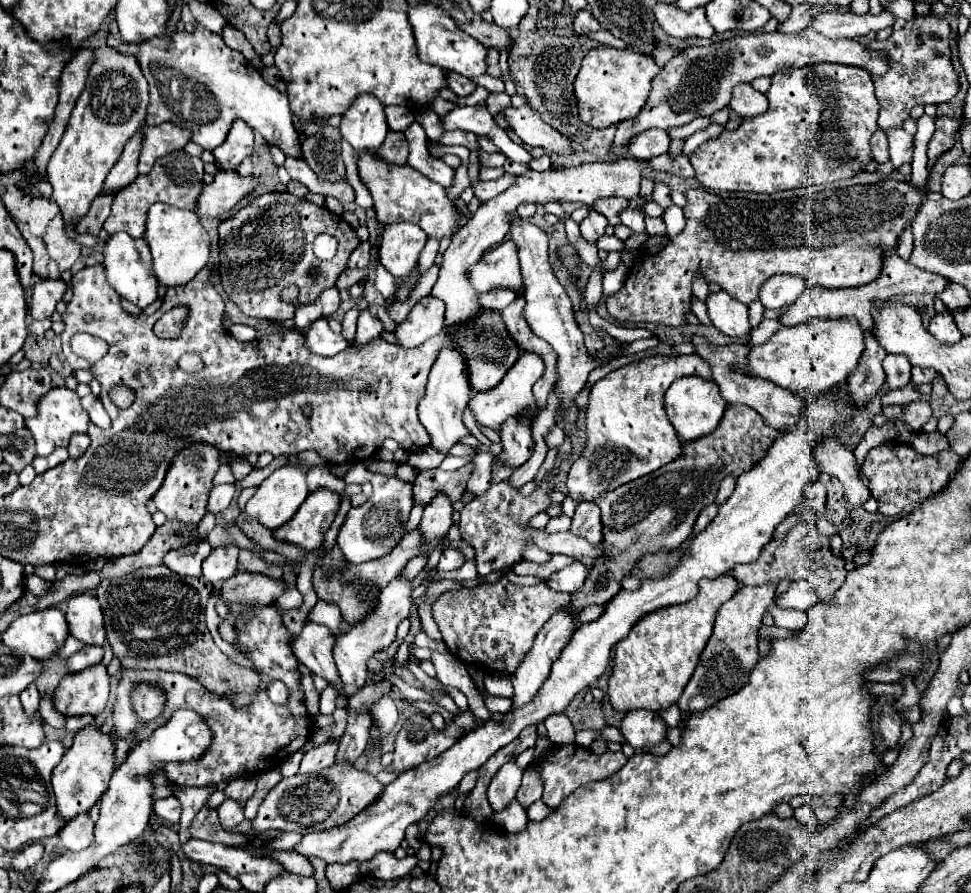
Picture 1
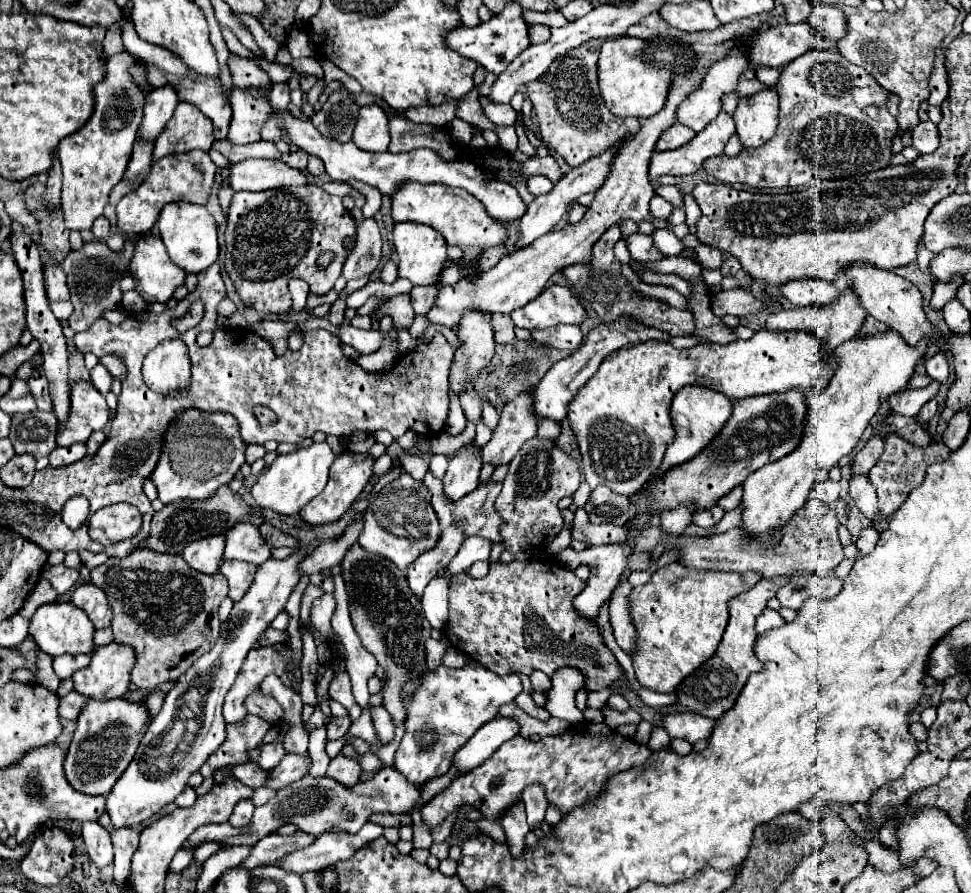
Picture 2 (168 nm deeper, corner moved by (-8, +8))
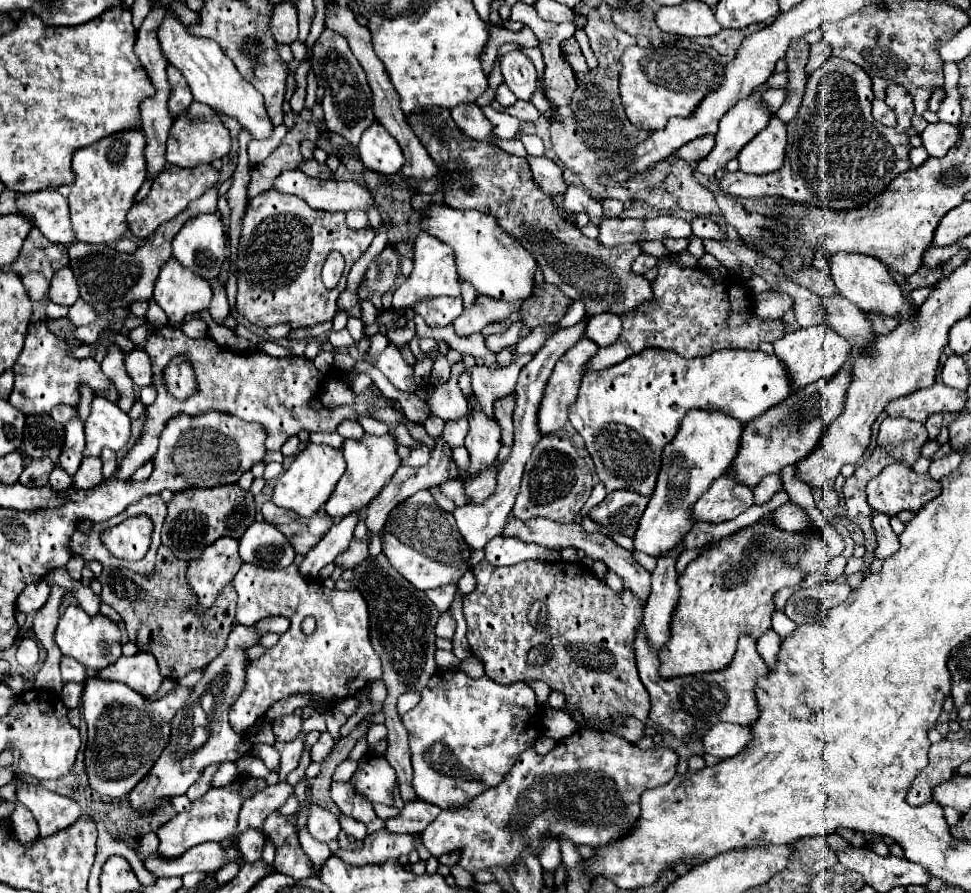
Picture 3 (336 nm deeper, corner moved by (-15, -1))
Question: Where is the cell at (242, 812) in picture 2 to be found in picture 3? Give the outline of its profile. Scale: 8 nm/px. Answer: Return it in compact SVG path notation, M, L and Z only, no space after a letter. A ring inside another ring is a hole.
M249 829L247 833L243 833L241 841L239 841L239 851L243 855L243 863L255 863L263 857L263 847L265 847L265 837L255 831Z

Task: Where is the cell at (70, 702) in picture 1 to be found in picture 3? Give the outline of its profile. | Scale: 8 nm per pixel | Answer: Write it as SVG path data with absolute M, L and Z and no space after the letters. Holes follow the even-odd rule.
M139 651L133 657L125 657L125 655L119 657L117 663L109 665L107 669L101 669L97 677L123 681L143 697L151 697L163 683L163 675L159 673L157 659L151 653L143 653L143 651Z

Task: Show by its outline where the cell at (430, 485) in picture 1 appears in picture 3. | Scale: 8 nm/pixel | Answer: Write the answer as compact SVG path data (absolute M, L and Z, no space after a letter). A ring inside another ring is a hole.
M581 339L575 347L571 347L557 361L557 365L555 365L555 369L553 369L553 373L549 377L549 383L547 383L541 407L539 407L539 429L541 429L543 435L555 433L555 431L559 431L567 423L567 407L577 399L577 391L579 391L581 379L585 375L585 365L597 353L597 349L599 349L599 345L593 343L591 339Z

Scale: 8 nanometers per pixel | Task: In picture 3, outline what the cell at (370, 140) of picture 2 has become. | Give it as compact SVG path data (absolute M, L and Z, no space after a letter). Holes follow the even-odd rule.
M373 123L363 131L357 151L363 165L375 173L383 175L399 173L405 163L399 143L379 123Z

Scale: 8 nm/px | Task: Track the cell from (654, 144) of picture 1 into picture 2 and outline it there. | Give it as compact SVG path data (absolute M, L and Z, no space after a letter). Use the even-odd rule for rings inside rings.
M674 124L668 130L664 130L656 142L656 150L674 150L684 146L688 140L692 140L696 134L688 128L684 128L684 124Z

